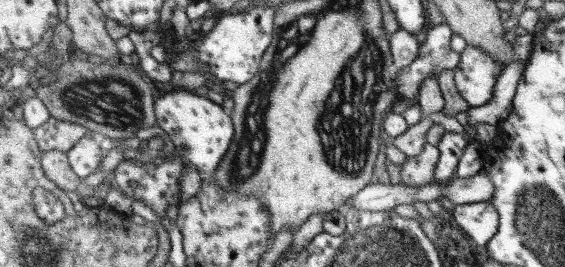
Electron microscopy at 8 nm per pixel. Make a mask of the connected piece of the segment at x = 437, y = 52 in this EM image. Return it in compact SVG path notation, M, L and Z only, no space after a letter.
M437 24L427 30L427 36L422 38L422 46L420 54L409 67L399 69L397 71L397 86L400 98L407 98L407 100L417 100L419 98L419 92L421 92L421 86L423 82L429 78L429 76L439 76L443 70L457 70L457 67L461 64L462 54L455 52L451 48L451 43L455 39L453 29L447 24Z

